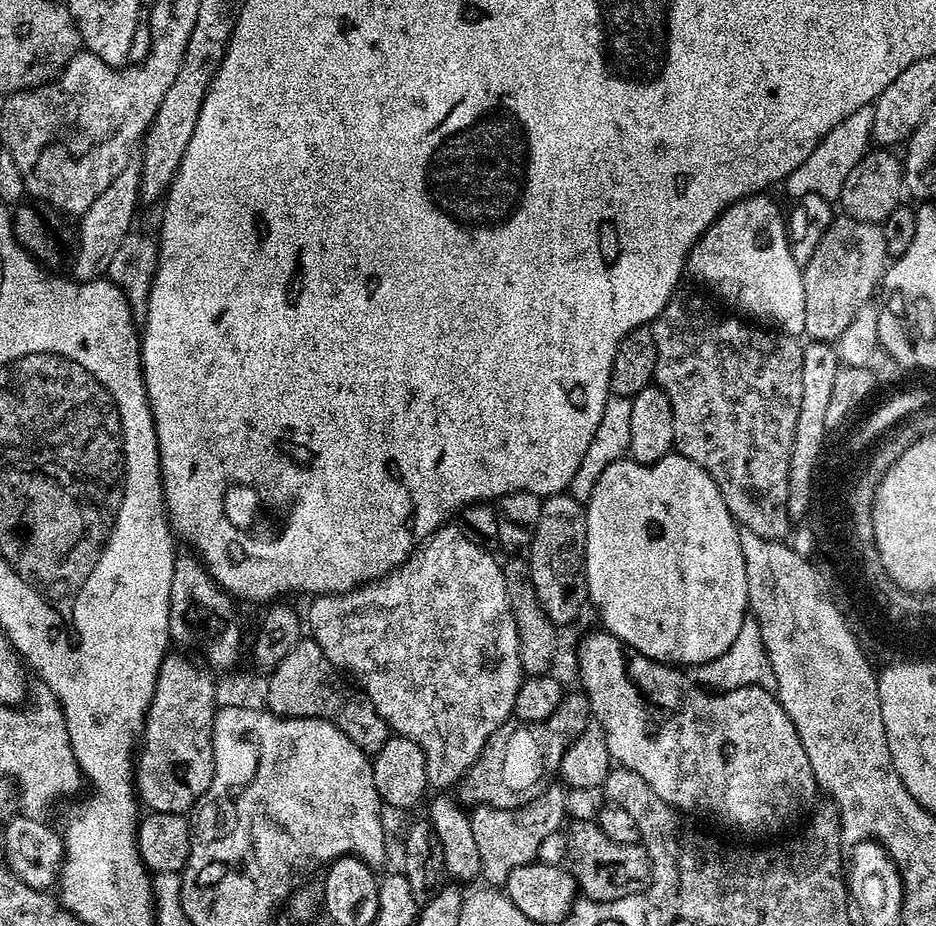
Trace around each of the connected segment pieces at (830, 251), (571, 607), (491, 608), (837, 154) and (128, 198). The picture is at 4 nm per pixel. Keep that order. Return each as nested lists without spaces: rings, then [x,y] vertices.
[[[843,214],[837,215],[816,249],[803,261],[806,322],[803,335],[809,341],[834,342],[854,322],[854,314],[873,299],[872,291],[881,287],[890,257],[886,238],[879,224],[858,222]]]
[[[570,494],[547,497],[542,503],[542,514],[532,531],[532,542],[526,552],[530,578],[542,602],[542,610],[557,626],[572,624],[580,616],[584,604],[589,603],[588,579],[584,569],[586,550],[586,508]]]
[[[445,526],[440,529],[433,536],[429,536],[423,544],[417,547],[416,551],[413,552],[411,558],[397,568],[396,571],[388,573],[383,580],[375,581],[371,584],[364,585],[363,588],[354,588],[350,592],[341,592],[339,596],[317,596],[311,601],[312,605],[308,608],[308,616],[306,612],[306,628],[310,631],[311,639],[318,642],[318,646],[322,650],[322,654],[326,654],[326,658],[329,662],[334,665],[341,673],[347,674],[355,683],[358,685],[359,691],[363,692],[368,697],[368,701],[374,706],[374,710],[378,710],[378,714],[386,723],[388,723],[389,729],[397,736],[405,736],[410,738],[414,742],[418,742],[418,746],[422,750],[426,762],[426,778],[428,779],[428,787],[432,790],[448,790],[448,787],[459,785],[460,780],[468,773],[468,767],[472,765],[474,761],[482,754],[482,750],[486,746],[486,742],[502,725],[509,723],[510,717],[513,715],[516,706],[516,695],[520,689],[520,682],[522,679],[522,673],[520,671],[520,659],[518,658],[518,630],[514,626],[514,614],[510,610],[510,598],[506,598],[506,578],[504,577],[504,569],[501,561],[495,560],[492,557],[493,553],[487,548],[482,546],[474,546],[474,542],[470,542],[470,538],[466,538],[466,534],[460,531],[459,527],[456,526]]]
[[[871,107],[854,110],[850,118],[842,118],[842,122],[838,122],[838,126],[834,126],[834,130],[830,130],[830,134],[826,134],[826,138],[822,138],[814,150],[810,150],[810,158],[806,158],[798,170],[788,175],[786,187],[792,198],[818,194],[830,202],[839,201],[842,182],[846,182],[850,170],[854,170],[854,166],[858,166],[858,162],[870,151],[875,127]]]
[[[130,162],[124,167],[122,174],[118,174],[114,182],[110,182],[110,186],[106,186],[106,190],[102,190],[102,194],[94,198],[94,203],[85,210],[84,215],[79,217],[80,233],[76,236],[76,253],[72,256],[73,273],[71,272],[77,281],[107,277],[114,254],[133,231],[132,219],[136,216],[136,204],[140,203],[140,165]]]

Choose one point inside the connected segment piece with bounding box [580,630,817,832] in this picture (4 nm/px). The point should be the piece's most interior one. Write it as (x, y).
(736, 755)

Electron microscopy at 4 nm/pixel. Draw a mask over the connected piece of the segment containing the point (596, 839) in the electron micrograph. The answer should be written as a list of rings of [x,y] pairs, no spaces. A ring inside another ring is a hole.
[[[577,820],[571,825],[572,829],[567,829],[568,838],[568,859],[566,867],[576,879],[576,887],[589,900],[617,900],[627,896],[635,896],[643,893],[647,889],[648,882],[652,878],[652,867],[650,858],[646,854],[644,845],[637,842],[635,844],[619,844],[606,838],[602,834],[600,827],[592,820]]]

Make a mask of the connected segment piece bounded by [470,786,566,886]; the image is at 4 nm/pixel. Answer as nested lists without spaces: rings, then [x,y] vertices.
[[[553,786],[521,808],[475,807],[471,811],[474,843],[478,846],[480,871],[483,879],[492,886],[504,886],[514,869],[536,860],[538,846],[549,834],[554,834],[566,820],[564,811],[565,789]]]

